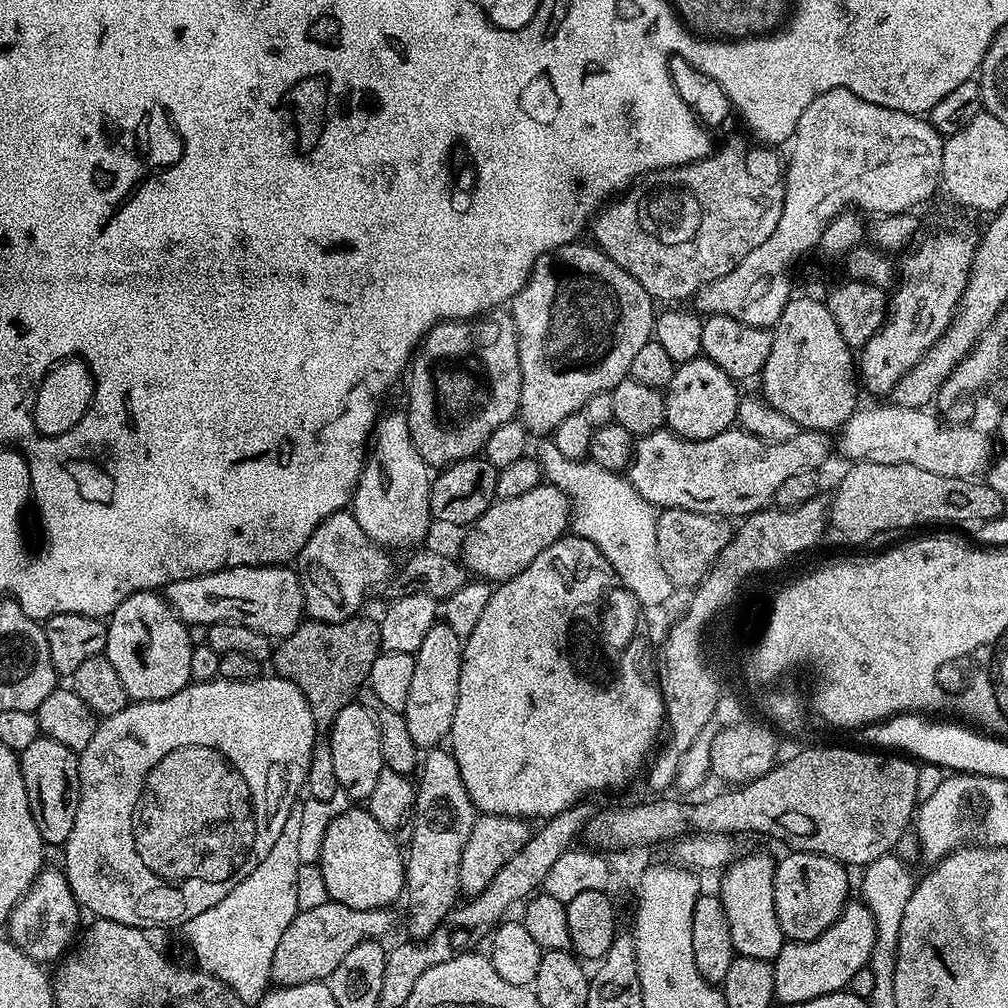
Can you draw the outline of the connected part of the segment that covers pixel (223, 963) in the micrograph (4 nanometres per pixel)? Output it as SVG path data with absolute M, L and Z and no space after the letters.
M296 800L277 841L255 870L244 876L221 902L216 902L182 926L182 932L192 943L192 952L196 955L195 967L230 986L245 1006L259 1005L264 993L269 991L274 950L278 950L278 941L299 911L296 884L302 866L299 836L303 809L303 801Z

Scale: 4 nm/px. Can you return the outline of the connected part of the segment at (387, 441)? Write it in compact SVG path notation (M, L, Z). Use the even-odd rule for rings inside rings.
M403 411L381 415L366 452L364 469L352 494L350 511L374 543L385 549L408 548L416 544L434 524L430 510L432 480L429 465L418 454L410 438L408 417Z

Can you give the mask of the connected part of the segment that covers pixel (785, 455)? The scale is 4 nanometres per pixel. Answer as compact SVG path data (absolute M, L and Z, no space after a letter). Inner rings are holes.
M738 426L728 428L722 434L714 434L714 438L687 440L676 436L673 432L661 430L639 437L635 441L632 459L626 469L626 479L646 498L646 502L656 505L657 509L681 508L694 510L707 516L725 518L743 518L773 503L778 486L799 472L820 470L828 460L829 433L802 430L794 434L787 442L766 444L762 438L754 438L754 434L746 434Z

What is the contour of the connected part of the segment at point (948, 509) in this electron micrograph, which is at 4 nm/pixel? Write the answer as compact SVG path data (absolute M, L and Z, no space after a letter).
M862 460L849 468L852 469L836 488L832 504L830 500L830 524L852 544L864 544L883 532L896 532L915 524L959 526L970 518L998 519L1006 512L1005 500L986 482L946 478L909 464L875 464Z

